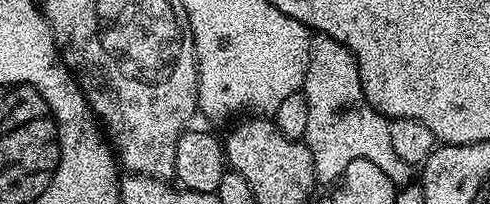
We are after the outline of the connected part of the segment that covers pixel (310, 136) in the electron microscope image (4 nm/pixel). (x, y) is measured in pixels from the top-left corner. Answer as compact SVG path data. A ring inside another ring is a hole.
M324 34L313 35L302 92L308 108L302 140L310 148L319 183L335 183L350 161L358 159L376 164L397 186L411 181L413 167L399 159L391 146L389 119L366 102L356 59L347 46Z

